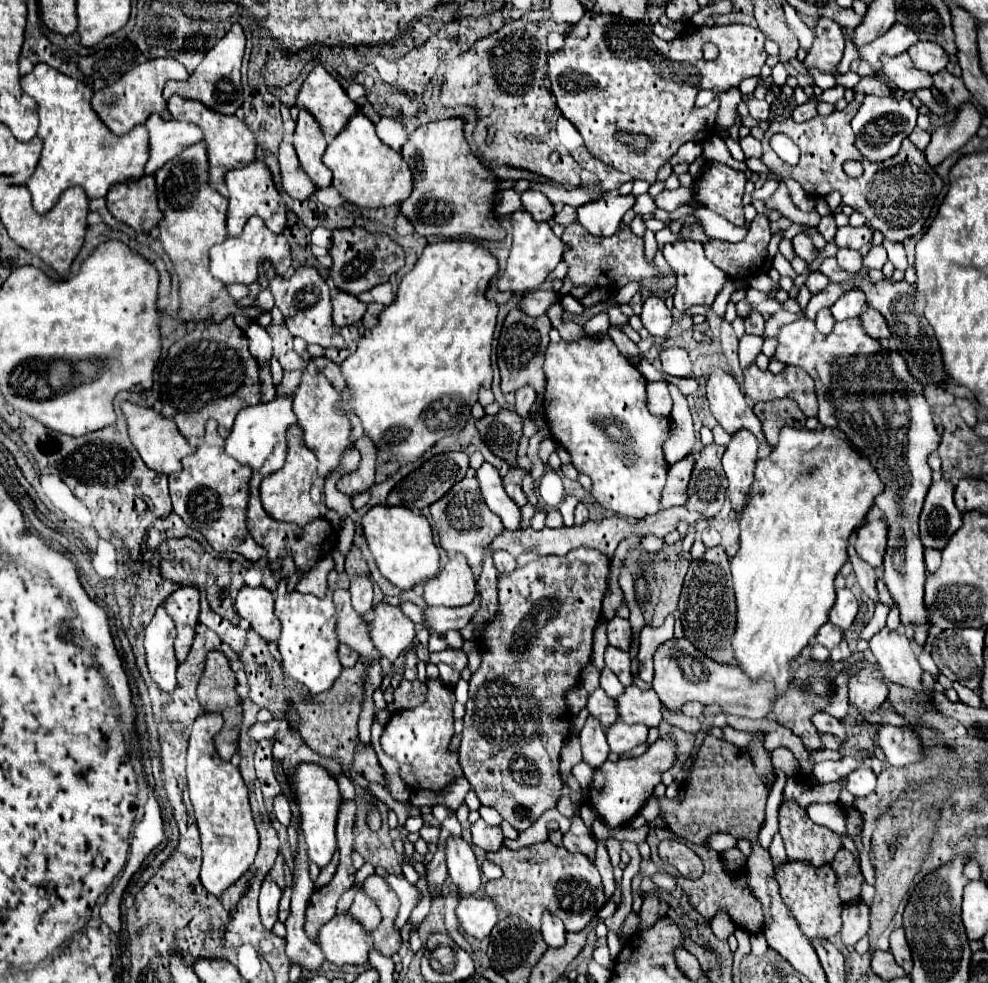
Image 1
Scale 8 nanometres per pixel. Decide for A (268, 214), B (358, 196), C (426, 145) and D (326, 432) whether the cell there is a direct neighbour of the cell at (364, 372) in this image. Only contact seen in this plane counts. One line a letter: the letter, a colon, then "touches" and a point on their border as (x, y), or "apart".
A: apart
B: apart
C: touches (463, 238)
D: touches (337, 408)

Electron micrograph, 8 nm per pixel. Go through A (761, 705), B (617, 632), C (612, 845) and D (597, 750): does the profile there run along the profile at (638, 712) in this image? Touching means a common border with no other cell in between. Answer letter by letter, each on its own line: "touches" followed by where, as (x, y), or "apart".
A: touches (658, 697)
B: apart
C: apart
D: apart

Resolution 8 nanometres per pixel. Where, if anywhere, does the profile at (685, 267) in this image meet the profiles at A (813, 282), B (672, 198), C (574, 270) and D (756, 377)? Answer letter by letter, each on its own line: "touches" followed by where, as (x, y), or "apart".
A: apart
B: apart
C: touches (676, 281)
D: apart

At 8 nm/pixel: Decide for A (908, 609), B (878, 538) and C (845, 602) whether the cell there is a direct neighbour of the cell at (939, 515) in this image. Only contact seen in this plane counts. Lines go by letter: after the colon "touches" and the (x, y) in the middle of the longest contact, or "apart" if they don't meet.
A: touches (920, 514)
B: apart
C: apart

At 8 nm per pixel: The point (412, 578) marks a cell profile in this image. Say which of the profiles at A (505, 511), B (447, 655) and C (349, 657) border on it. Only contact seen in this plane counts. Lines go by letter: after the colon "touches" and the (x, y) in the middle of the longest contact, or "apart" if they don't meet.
A: apart
B: apart
C: apart

